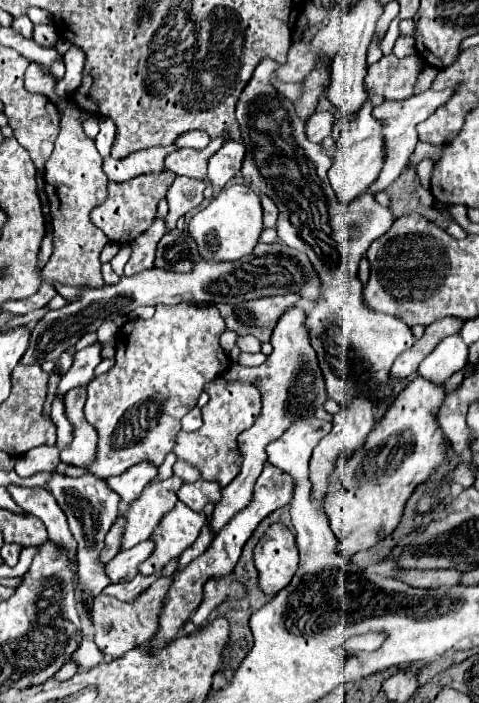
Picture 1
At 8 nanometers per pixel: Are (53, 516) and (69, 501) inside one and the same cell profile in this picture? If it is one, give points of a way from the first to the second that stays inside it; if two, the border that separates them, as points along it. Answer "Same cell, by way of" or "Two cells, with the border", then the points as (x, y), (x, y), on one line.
Two cells, with the border (47, 489), (65, 513), (71, 534), (77, 541), (77, 561), (75, 564)

